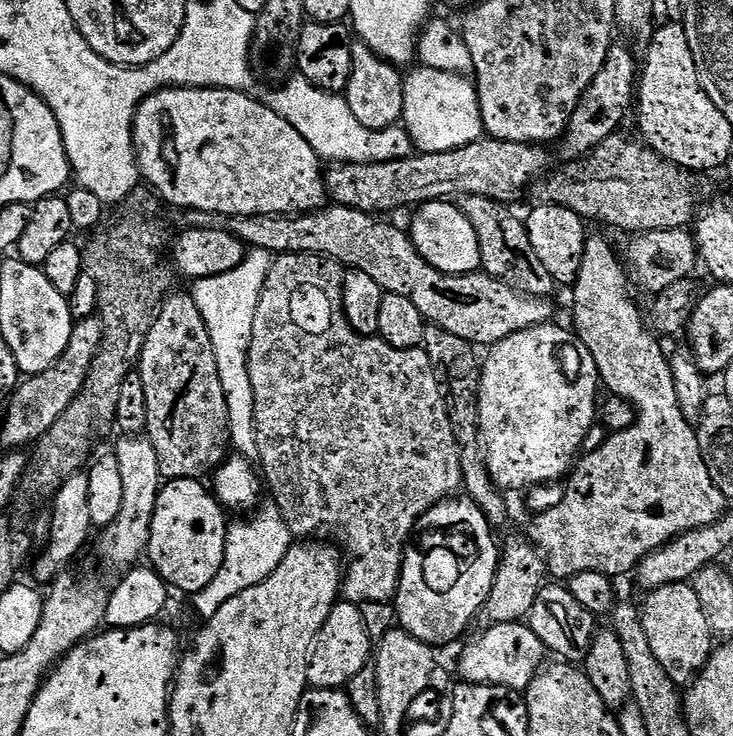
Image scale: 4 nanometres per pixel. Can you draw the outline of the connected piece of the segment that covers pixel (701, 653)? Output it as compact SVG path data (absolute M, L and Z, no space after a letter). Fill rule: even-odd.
M691 583L667 584L651 589L640 608L642 627L646 629L646 639L654 649L654 658L670 674L678 686L691 685L700 672L708 665L713 654L714 634L706 623L706 613L702 611L702 601L692 589Z

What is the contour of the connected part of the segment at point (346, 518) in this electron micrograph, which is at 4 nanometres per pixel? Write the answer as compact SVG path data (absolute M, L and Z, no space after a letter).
M285 252L277 255L272 261L270 270L266 274L266 282L260 291L258 298L258 310L254 310L254 330L248 347L248 369L250 370L250 386L254 386L254 426L256 427L256 441L258 442L258 464L262 469L262 480L272 491L271 499L278 506L286 526L290 529L293 537L296 538L331 538L342 549L343 559L346 561L344 569L344 583L342 585L342 596L347 603L365 604L366 602L392 602L396 599L396 592L400 588L400 571L404 561L404 552L415 533L416 524L436 504L441 504L446 499L455 497L461 491L464 479L462 478L462 462L460 461L460 447L454 439L454 426L450 426L450 414L448 413L450 401L446 395L446 389L430 362L427 352L423 347L419 348L395 348L390 346L379 335L363 336L356 332L354 326L348 321L347 311L344 309L343 280L345 267L328 256L315 256L314 254L302 254L301 252Z

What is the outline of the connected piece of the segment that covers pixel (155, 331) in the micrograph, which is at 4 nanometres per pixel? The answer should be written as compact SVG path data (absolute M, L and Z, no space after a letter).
M187 291L178 292L169 295L160 305L156 320L150 326L150 334L146 334L146 342L140 355L138 371L142 378L142 387L146 389L148 415L146 439L154 446L154 454L158 454L160 475L165 481L203 481L204 476L211 477L230 455L230 418L226 394L218 378L218 362L214 358L210 330L206 330L206 322L198 310L196 299Z

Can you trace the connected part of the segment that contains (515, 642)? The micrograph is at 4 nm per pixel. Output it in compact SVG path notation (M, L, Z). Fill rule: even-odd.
M506 622L485 628L460 652L460 677L466 684L489 684L506 686L510 690L523 693L530 682L545 667L546 649L542 638L534 634L524 622Z

